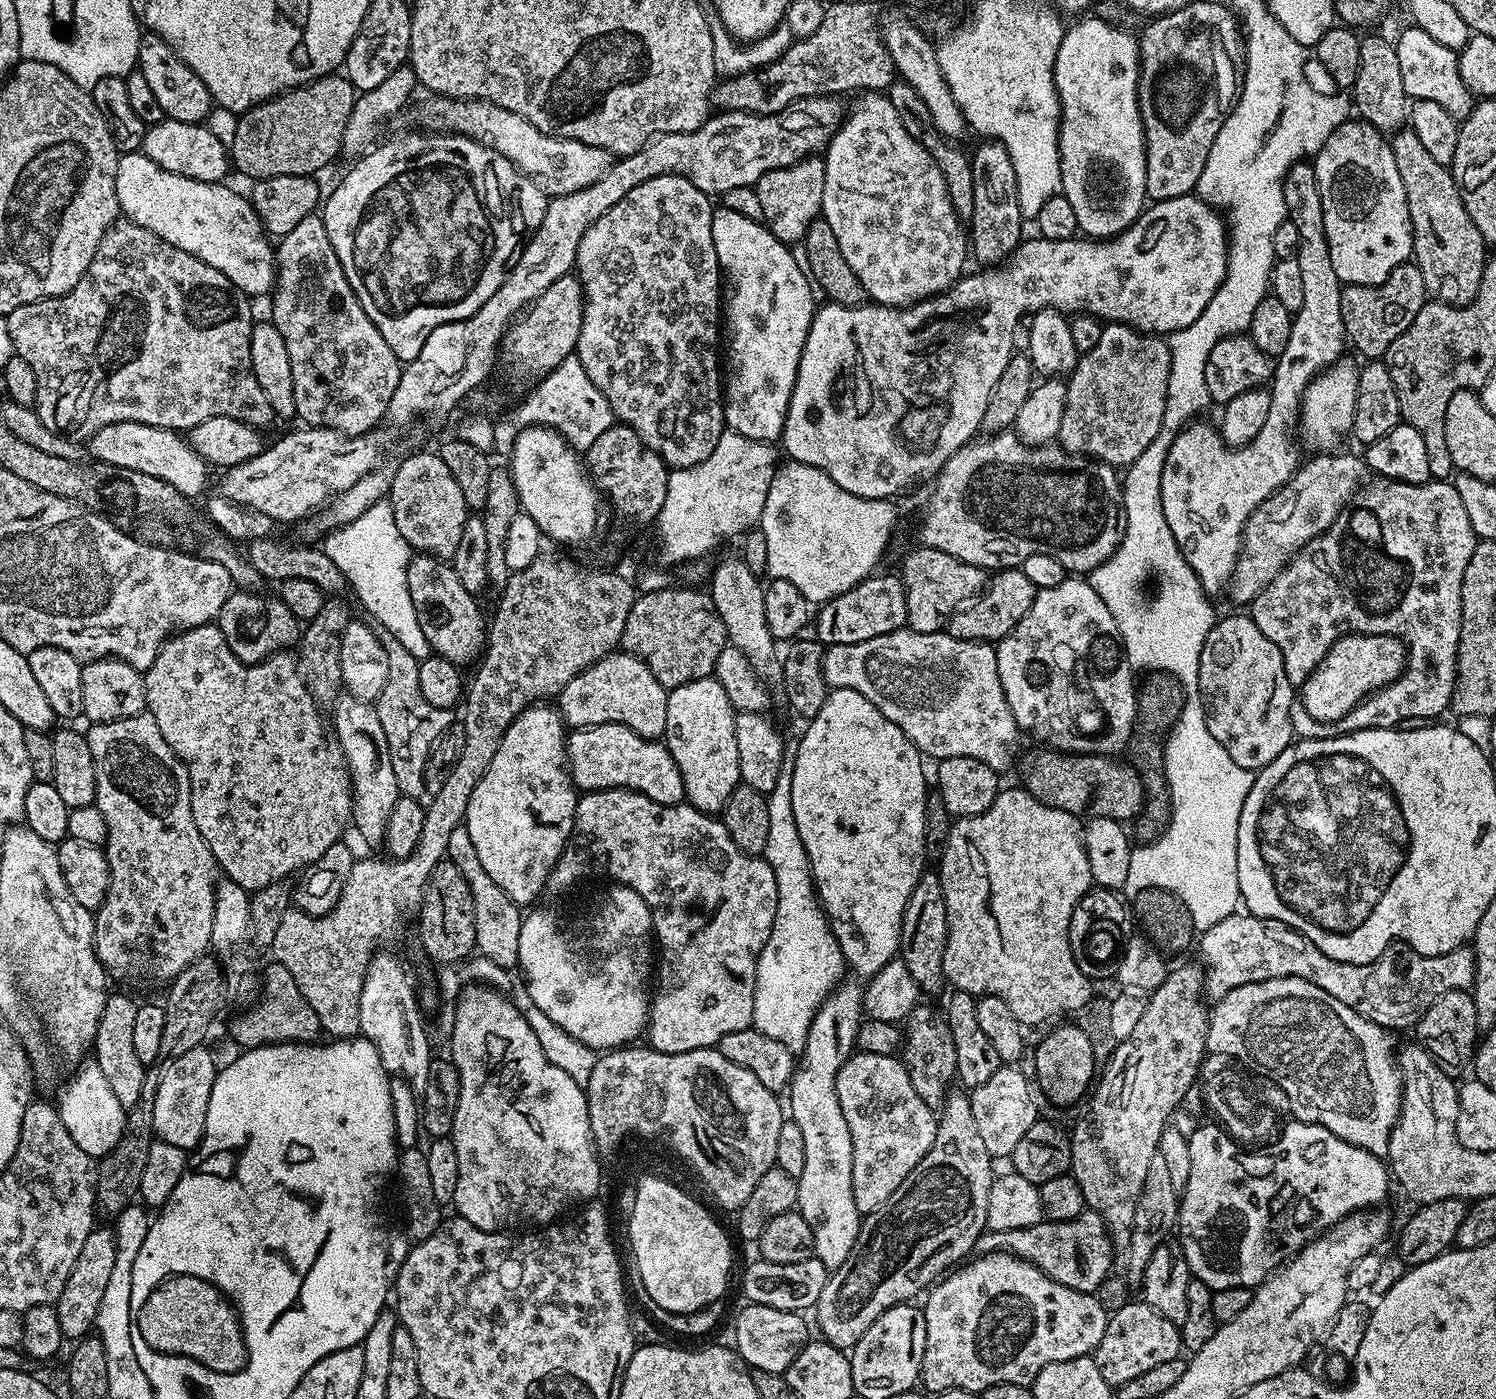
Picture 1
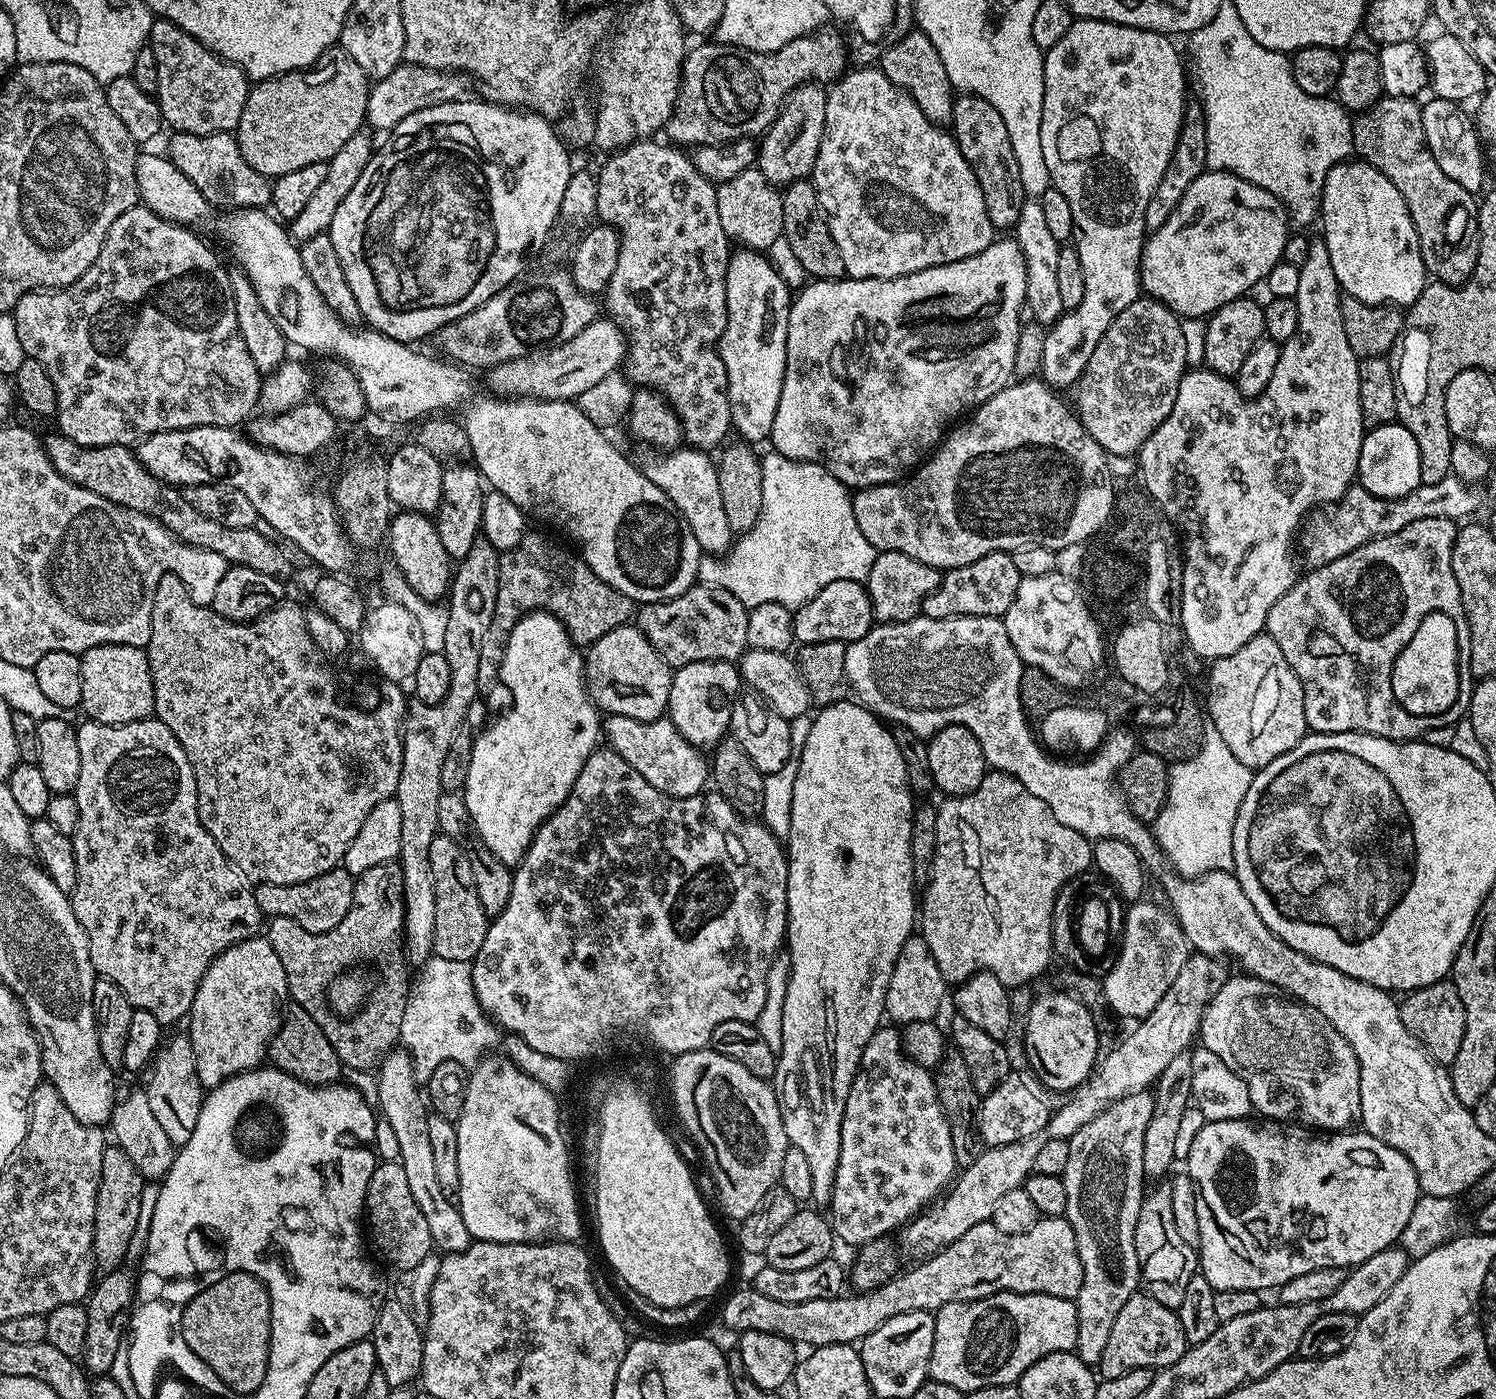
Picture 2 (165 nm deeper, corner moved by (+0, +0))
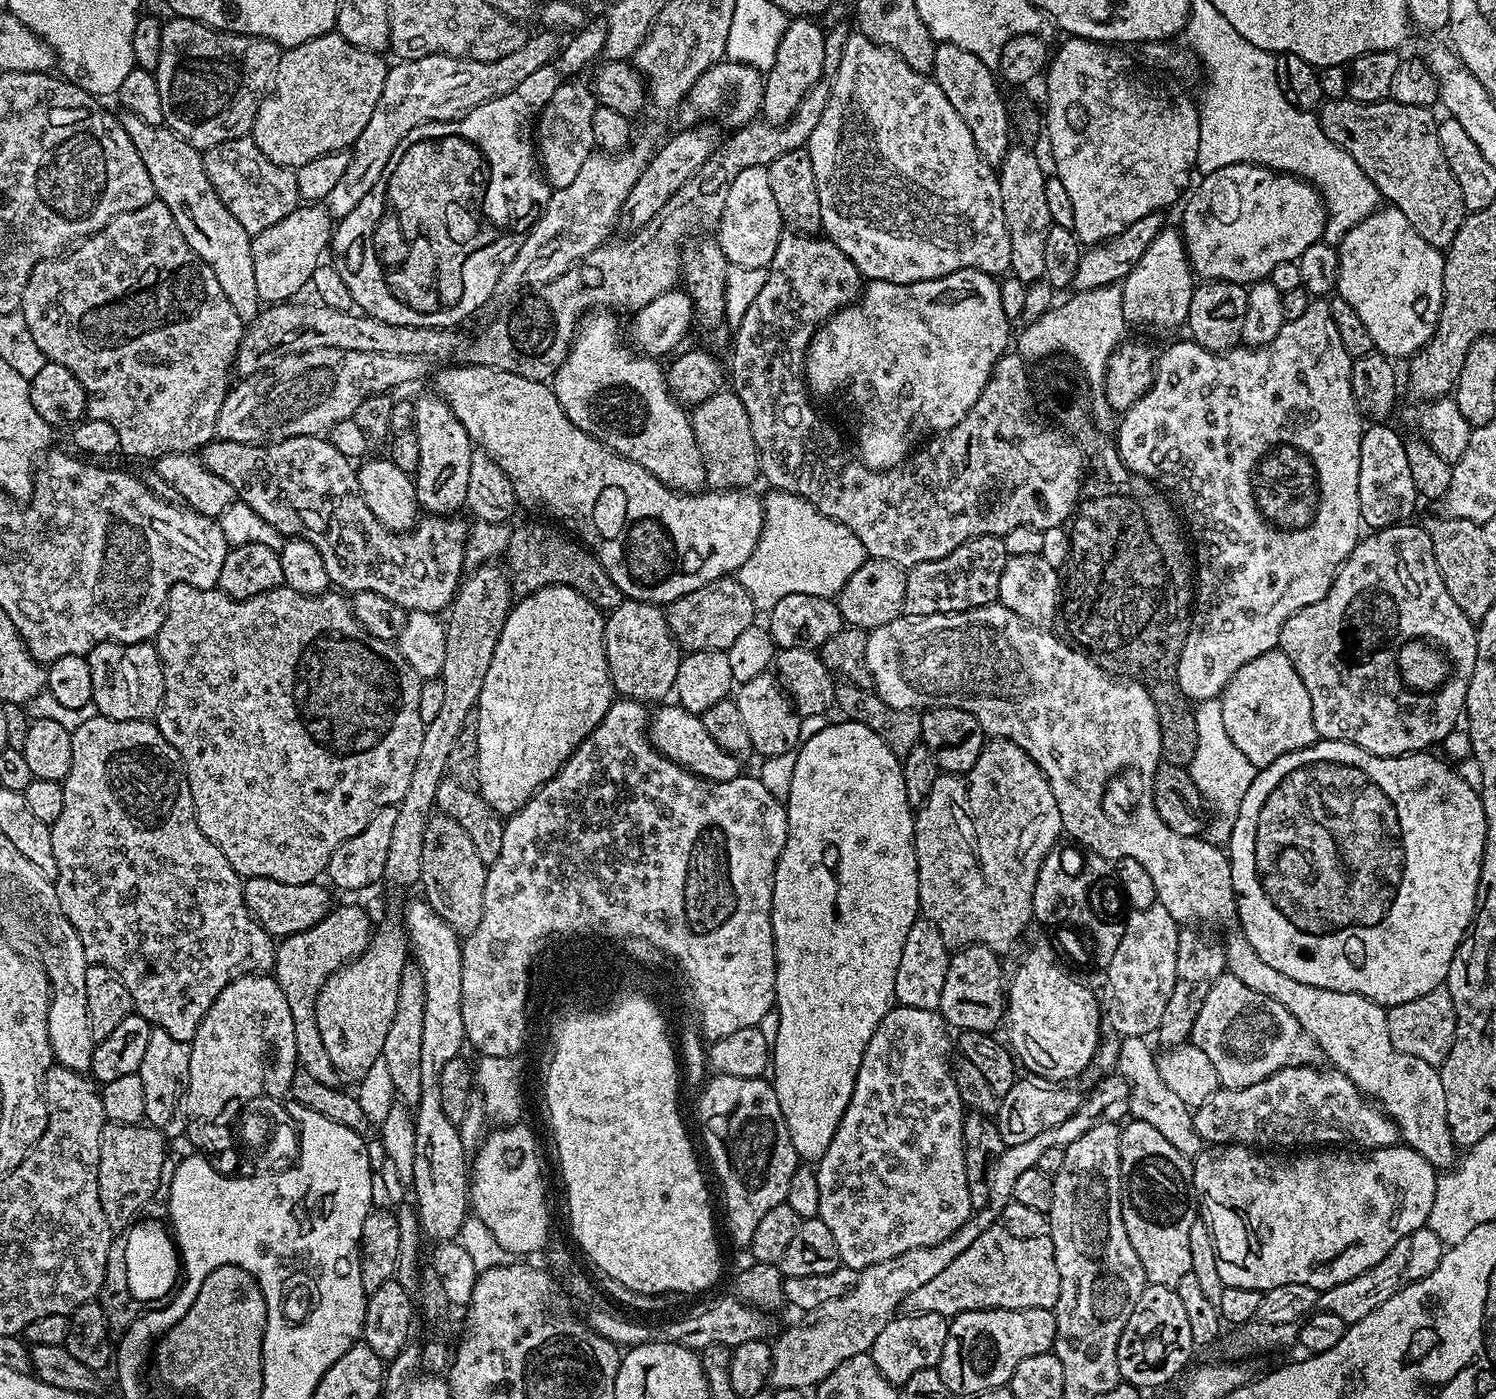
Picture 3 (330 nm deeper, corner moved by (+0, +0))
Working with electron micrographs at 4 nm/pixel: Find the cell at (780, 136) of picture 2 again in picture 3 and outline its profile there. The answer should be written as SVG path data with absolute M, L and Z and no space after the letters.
M812 18L789 19L788 28L782 34L774 64L764 76L764 107L762 116L774 125L784 125L799 110L799 104L809 90L820 79L822 62L825 57L825 29L816 25Z

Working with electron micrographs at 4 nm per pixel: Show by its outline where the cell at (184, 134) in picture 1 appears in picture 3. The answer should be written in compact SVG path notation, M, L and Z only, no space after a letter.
M248 136L209 148L203 157L210 186L218 190L218 198L222 198L226 210L238 218L242 230L249 234L266 230L274 226L274 222L282 222L282 218L286 218L286 214L293 212L301 203L295 171L270 162L270 158L266 158L266 154L262 154Z

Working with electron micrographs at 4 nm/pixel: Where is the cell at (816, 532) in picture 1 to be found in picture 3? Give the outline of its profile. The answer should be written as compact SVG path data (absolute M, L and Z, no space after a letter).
M769 491L769 496L763 497L764 525L758 538L758 546L746 562L742 562L738 579L750 594L754 606L758 610L771 610L786 594L810 594L811 596L835 597L850 582L850 574L858 570L866 559L862 542L849 528L822 514L808 500L789 492Z

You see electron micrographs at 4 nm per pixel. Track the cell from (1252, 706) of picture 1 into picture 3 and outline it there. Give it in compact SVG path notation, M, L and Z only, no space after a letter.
M1273 650L1246 662L1246 666L1230 678L1219 704L1218 717L1226 734L1230 734L1230 742L1234 742L1257 769L1267 768L1270 762L1282 758L1282 754L1308 748L1318 739L1310 694L1306 694L1298 670L1294 670L1290 658L1282 651Z

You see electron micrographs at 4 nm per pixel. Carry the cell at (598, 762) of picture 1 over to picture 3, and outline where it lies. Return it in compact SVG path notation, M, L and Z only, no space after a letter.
M675 702L668 703L660 706L665 706L665 708L651 713L648 730L649 740L666 759L674 761L678 766L685 768L687 772L693 772L695 776L701 776L707 780L726 782L741 775L741 761L737 757L726 754L726 750L722 750L722 746L718 746L718 742L714 742L714 738L710 738L706 726L702 726L697 713L687 712L685 708L681 708Z

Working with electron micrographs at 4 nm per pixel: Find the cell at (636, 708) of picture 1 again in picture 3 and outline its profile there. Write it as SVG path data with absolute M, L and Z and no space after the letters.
M627 598L614 611L607 613L604 621L604 649L608 659L608 673L612 679L612 687L621 697L641 702L660 699L663 701L665 699L663 696L667 692L669 695L675 689L682 649L672 636L664 614L665 609L661 605Z

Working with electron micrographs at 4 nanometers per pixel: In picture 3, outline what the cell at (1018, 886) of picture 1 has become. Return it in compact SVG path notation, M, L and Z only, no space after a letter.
M992 738L984 745L984 749L978 754L978 762L974 762L974 766L970 766L970 770L963 774L942 774L934 782L934 786L930 786L930 794L925 798L923 804L919 805L918 811L915 813L916 817L916 861L918 862L918 898L920 899L920 916L923 919L930 921L936 927L938 934L942 934L942 942L948 945L949 949L959 950L968 944L981 944L990 950L994 950L998 954L1004 954L1007 948L1012 948L1016 944L1016 939L1023 934L1028 928L1028 923L1033 923L1034 917L1032 915L1032 899L1034 898L1034 882L1038 878L1038 870L1042 866L1042 862L1046 858L1048 851L1057 847L1059 836L1064 832L1064 823L1062 822L1062 814L1058 814L1058 802L1054 798L1054 790L1050 790L1050 782L1042 774L1042 770L1038 765L1032 761L1024 753L1020 747L1009 740L1002 740L999 738Z

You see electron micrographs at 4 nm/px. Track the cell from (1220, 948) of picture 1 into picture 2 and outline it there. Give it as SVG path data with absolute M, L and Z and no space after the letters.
M1189 955L1182 970L1178 970L1178 978L1174 978L1174 986L1162 994L1162 1002L1158 1002L1158 1006L1154 1006L1154 1010L1150 1010L1150 1014L1140 1020L1138 1030L1127 1033L1117 1048L1110 1049L1108 1053L1105 1051L1099 1057L1088 1079L1074 1089L1065 1099L1069 1100L1057 1112L1055 1109L1049 1115L1047 1126L1030 1138L1022 1138L1022 1142L1010 1142L997 1148L985 1147L974 1166L963 1169L955 1177L950 1191L935 1207L908 1221L902 1232L905 1246L921 1248L924 1254L931 1254L962 1238L970 1226L989 1223L998 1198L1002 1198L1002 1194L1007 1194L1009 1190L1022 1188L1025 1180L1032 1175L1034 1158L1047 1140L1068 1141L1074 1133L1082 1130L1082 1126L1086 1126L1086 1122L1098 1118L1098 1114L1102 1114L1102 1110L1114 1102L1135 1092L1151 1089L1162 1070L1166 1070L1174 1058L1185 1055L1193 1047L1200 1031L1204 1008L1212 1001L1214 994L1218 994L1230 975L1229 969L1224 969L1224 964L1225 961L1220 958Z

